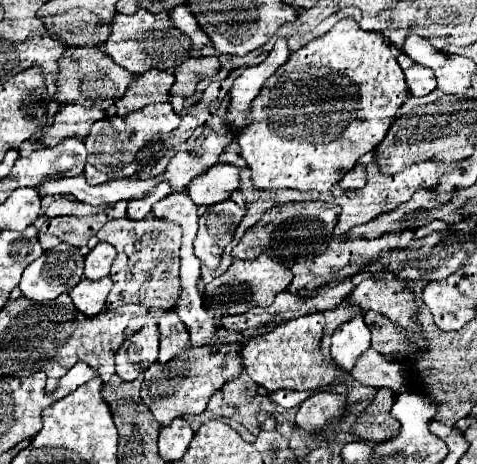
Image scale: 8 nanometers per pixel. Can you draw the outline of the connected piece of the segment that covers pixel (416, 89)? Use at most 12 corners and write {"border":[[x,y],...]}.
{"border":[[413,64],[405,80],[413,96],[429,94],[437,82],[433,70]]}

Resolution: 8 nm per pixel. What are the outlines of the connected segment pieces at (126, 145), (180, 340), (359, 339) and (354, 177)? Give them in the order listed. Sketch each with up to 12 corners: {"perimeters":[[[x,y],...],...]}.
{"perimeters":[[[169,102],[93,124],[87,162],[101,172],[181,122]],[[175,308],[159,314],[159,360],[167,362],[191,346]],[[363,318],[337,326],[331,360],[353,370],[369,350],[371,332]],[[361,164],[339,180],[341,188],[361,188],[365,172]]]}

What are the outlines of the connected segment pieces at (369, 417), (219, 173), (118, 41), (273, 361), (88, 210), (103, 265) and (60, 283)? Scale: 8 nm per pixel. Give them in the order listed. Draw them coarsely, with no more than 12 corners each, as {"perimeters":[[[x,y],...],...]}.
{"perimeters":[[[379,388],[351,432],[383,442],[401,424],[389,414],[395,392]],[[215,164],[187,186],[197,206],[211,206],[239,188],[239,168]],[[167,12],[113,16],[101,50],[133,74],[173,72],[189,38]],[[323,313],[245,342],[249,378],[269,392],[333,382],[319,354]],[[69,198],[55,200],[47,216],[87,216],[107,206],[87,206]],[[99,242],[85,256],[85,276],[101,280],[109,276],[115,248]],[[61,242],[21,276],[23,296],[55,300],[83,278],[83,256]]]}

